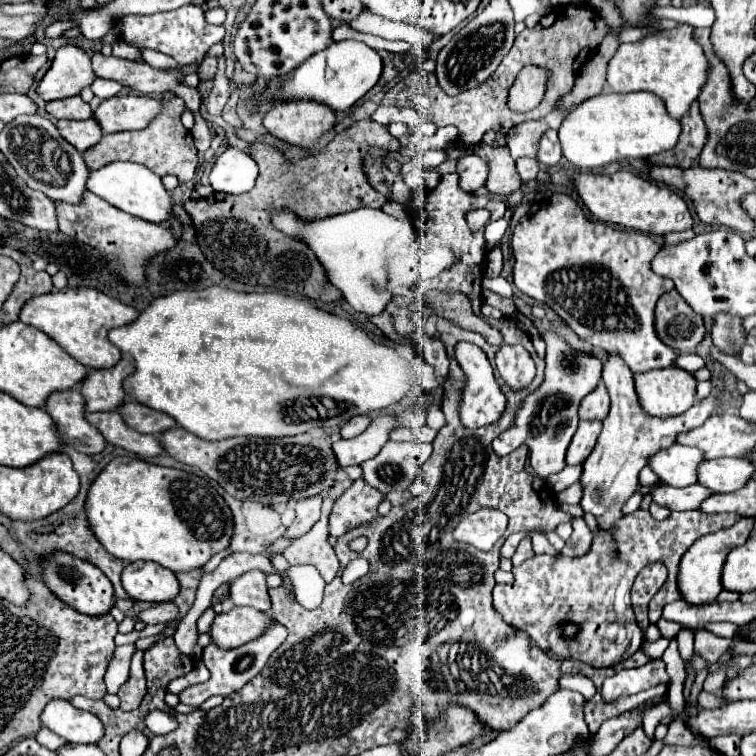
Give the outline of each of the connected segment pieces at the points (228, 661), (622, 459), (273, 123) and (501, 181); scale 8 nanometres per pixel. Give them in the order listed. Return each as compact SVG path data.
M271 620L261 636L257 636L255 640L251 640L251 642L239 646L239 648L223 650L217 644L205 646L203 648L203 664L207 664L207 668L211 672L211 678L205 684L195 684L195 686L189 686L187 690L179 692L179 702L187 704L187 706L201 706L207 698L211 698L215 694L229 696L229 694L237 692L239 688L243 688L251 678L255 678L263 670L269 656L285 642L285 638L287 638L287 628L281 626L277 620Z
M607 354L607 362L603 366L603 380L611 396L611 410L603 420L603 430L591 450L589 458L583 462L583 498L581 508L585 512L593 512L597 518L597 526L601 532L613 530L615 522L619 522L623 514L623 504L637 490L637 478L641 468L645 466L645 454L653 450L661 450L661 446L671 446L673 436L681 430L691 430L701 426L715 410L715 400L707 398L699 404L693 404L687 412L669 418L655 418L645 414L637 402L637 394L633 388L633 374L623 366L617 354Z
M281 102L281 106L273 106L273 110L263 116L263 126L271 136L291 146L313 150L321 136L335 126L335 112L317 102Z
M481 144L475 152L489 164L489 178L485 188L491 196L509 198L521 186L521 176L515 170L515 160L509 154L507 146L489 146Z

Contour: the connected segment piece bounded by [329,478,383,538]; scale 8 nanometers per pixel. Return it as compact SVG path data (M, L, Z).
M363 478L355 480L353 486L335 500L333 512L329 516L329 534L337 538L359 524L375 520L381 500L383 496L373 490Z

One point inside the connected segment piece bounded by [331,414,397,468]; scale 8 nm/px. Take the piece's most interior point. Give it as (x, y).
(348, 452)

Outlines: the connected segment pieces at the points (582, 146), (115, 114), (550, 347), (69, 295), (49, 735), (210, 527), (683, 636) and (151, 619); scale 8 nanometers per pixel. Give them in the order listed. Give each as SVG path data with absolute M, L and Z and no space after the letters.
M651 92L593 96L569 110L559 128L563 156L581 172L597 172L617 158L649 158L677 144L681 124L669 118L665 104Z
M115 96L115 98L107 98L101 102L101 106L97 108L97 112L93 114L99 122L103 132L123 132L123 130L143 130L145 126L151 124L151 120L155 120L163 110L163 102L161 98L153 98L153 96Z
M553 332L545 334L547 354L545 354L545 380L543 384L525 398L521 410L517 412L515 426L503 434L499 434L493 442L493 450L501 456L511 454L521 442L529 446L529 462L539 478L549 478L551 474L561 472L565 466L565 450L577 430L577 408L581 398L595 390L601 378L601 362L599 358L573 350L565 344L565 340Z
M71 288L65 292L39 294L25 302L19 312L19 320L29 324L49 338L53 338L67 354L87 368L111 368L119 362L121 352L107 340L107 332L117 326L125 326L137 318L137 310L121 304L119 300L95 290L95 288Z
M41 728L41 730L35 734L35 740L37 740L41 746L49 748L49 750L57 750L59 746L67 744L63 738L57 738L57 734L53 734L51 730L45 730L45 728Z
M117 456L99 472L87 492L85 514L89 528L109 554L125 562L153 560L171 572L189 572L205 566L213 554L229 546L229 538L233 534L231 510L205 478L149 464L135 456Z
M685 628L677 634L677 642L679 642L679 652L685 658L689 658L689 654L693 654L693 630Z
M163 602L149 610L139 612L139 620L143 620L145 624L173 624L177 618L179 618L179 608L173 602Z

